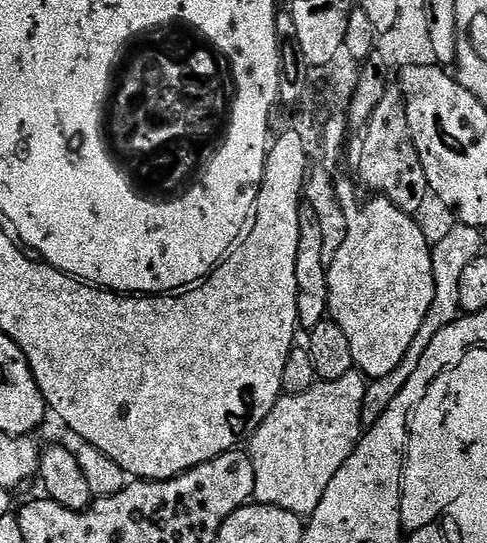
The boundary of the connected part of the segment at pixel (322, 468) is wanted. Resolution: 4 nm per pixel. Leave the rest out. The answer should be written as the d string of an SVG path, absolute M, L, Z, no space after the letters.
M352 369L345 373L345 377L319 381L305 393L280 398L269 417L249 440L249 454L255 474L254 502L289 509L300 517L309 517L314 513L321 497L325 497L325 489L329 489L329 481L333 481L335 474L345 465L364 434L362 407L368 384L358 370Z

